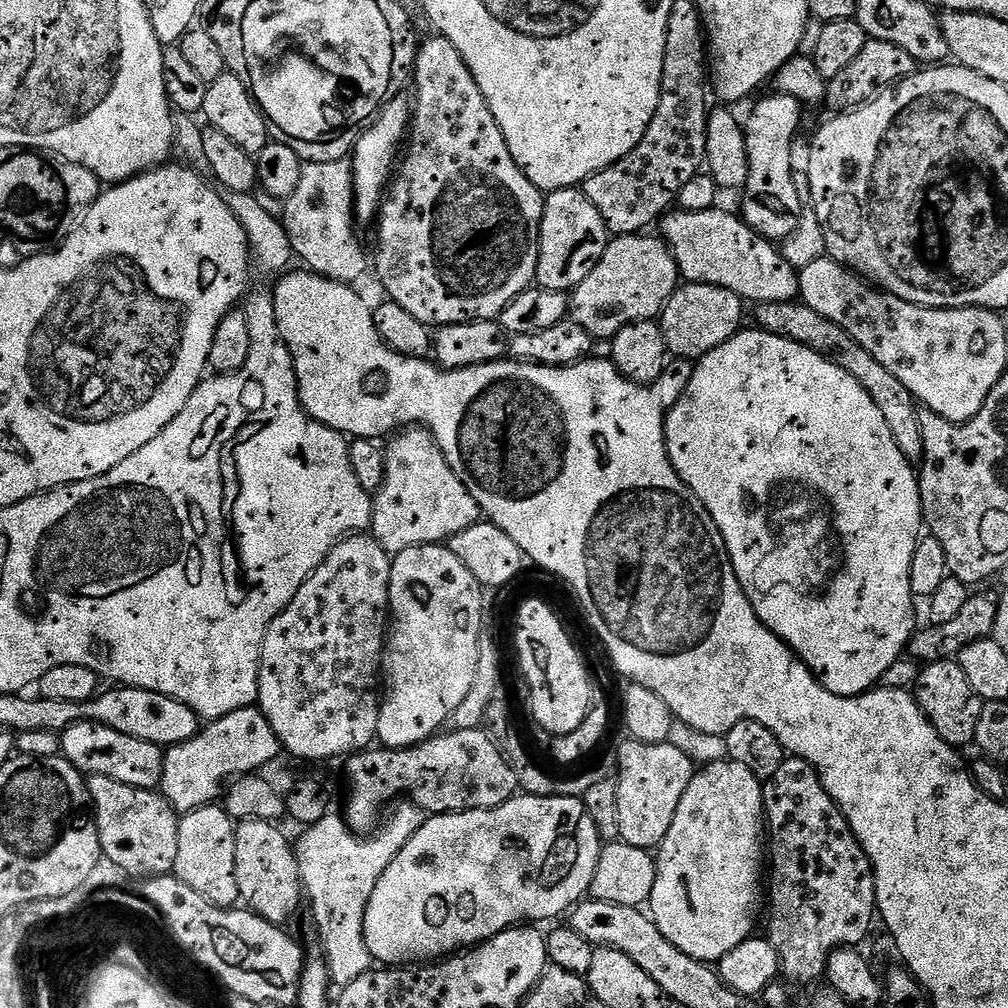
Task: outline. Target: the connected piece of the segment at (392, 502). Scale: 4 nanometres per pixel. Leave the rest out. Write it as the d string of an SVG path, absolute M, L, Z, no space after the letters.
M413 426L395 433L384 448L384 461L386 478L382 482L382 490L375 493L372 501L370 534L388 553L405 552L420 548L423 544L443 545L454 534L462 534L462 530L481 523L482 513L478 502L474 502L470 490L462 486L458 474L450 470L450 462L446 462L442 450L436 445L436 439L427 428Z

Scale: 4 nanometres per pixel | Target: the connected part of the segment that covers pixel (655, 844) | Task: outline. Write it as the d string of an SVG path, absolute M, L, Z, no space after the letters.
M625 739L620 748L620 773L614 776L618 790L618 830L620 840L630 846L659 849L661 842L670 830L670 822L674 822L674 814L678 814L678 802L682 802L682 794L686 794L686 786L690 786L694 775L694 765L682 750L673 744L647 744L641 740Z

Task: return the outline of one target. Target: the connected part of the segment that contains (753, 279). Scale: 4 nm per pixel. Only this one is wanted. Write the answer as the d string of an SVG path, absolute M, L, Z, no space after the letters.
M722 208L697 212L672 210L659 221L659 235L672 252L681 277L693 284L725 288L741 301L752 300L753 305L796 300L800 294L800 278L797 269L786 262L781 249L759 236L739 215L731 216Z

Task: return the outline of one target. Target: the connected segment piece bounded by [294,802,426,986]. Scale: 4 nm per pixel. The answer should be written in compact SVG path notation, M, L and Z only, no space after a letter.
M411 802L397 803L391 812L383 821L379 831L371 836L363 838L357 836L348 829L348 822L343 815L330 814L326 818L322 818L322 822L307 825L301 831L304 833L298 838L295 837L294 840L302 892L307 903L308 900L312 903L312 920L316 923L317 930L320 931L320 944L324 947L322 956L327 963L331 983L336 986L354 982L354 978L366 974L373 967L374 961L364 937L364 919L366 918L366 906L370 902L370 894L374 894L374 886L378 886L378 878L382 878L386 866L390 866L390 862L394 862L394 858L398 858L402 846L406 846L406 842L410 842L410 838L414 838L414 834L418 834L418 830L426 819L424 809Z

